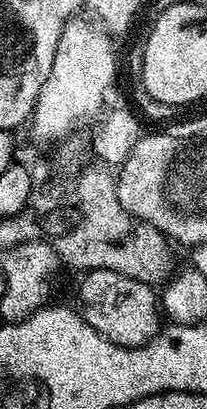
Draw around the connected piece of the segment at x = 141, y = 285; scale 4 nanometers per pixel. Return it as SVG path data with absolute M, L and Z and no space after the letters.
M89 270L80 282L80 317L106 340L119 346L146 346L162 329L158 294L145 282L122 276L113 270Z

